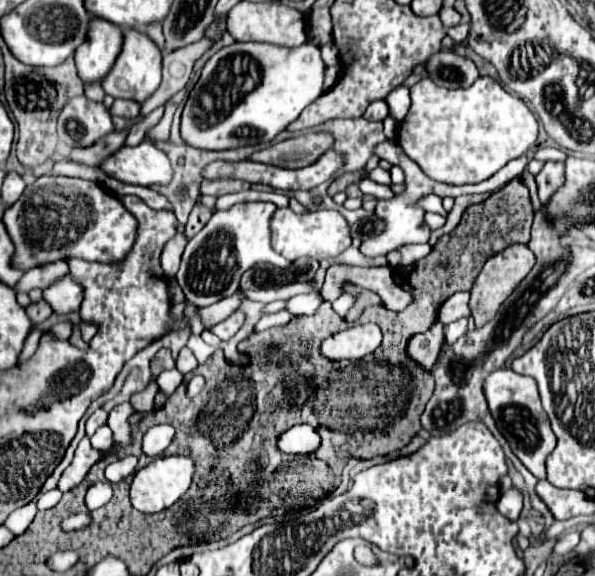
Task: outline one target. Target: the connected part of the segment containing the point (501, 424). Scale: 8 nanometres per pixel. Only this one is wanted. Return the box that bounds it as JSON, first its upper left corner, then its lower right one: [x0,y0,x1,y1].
[484,368,556,478]

